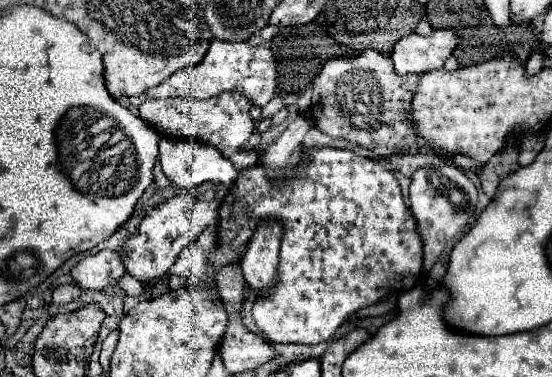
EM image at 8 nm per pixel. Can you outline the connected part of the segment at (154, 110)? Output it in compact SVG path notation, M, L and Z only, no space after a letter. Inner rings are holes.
M227 91L209 99L147 99L139 105L139 117L155 127L157 133L169 139L195 139L217 147L238 171L251 167L257 161L253 153L239 153L241 145L253 135L255 121L249 117L251 101L241 93ZM243 155L243 157L241 157Z

